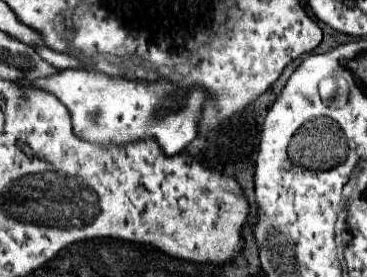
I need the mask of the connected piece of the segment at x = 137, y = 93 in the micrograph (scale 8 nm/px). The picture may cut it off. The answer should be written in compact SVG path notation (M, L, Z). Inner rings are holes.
M62 69L56 75L42 77L36 81L22 79L18 81L20 87L26 89L44 89L58 97L70 117L72 117L72 129L74 135L88 141L88 143L102 143L102 145L128 145L134 141L154 139L164 155L172 157L186 149L186 145L196 137L196 127L200 121L200 107L206 99L204 91L194 87L188 95L188 101L184 103L184 109L178 109L162 119L156 119L156 107L164 103L164 97L168 97L168 91L174 91L174 87L168 81L128 81L124 77L108 77L104 73L96 71L84 71L84 69Z

